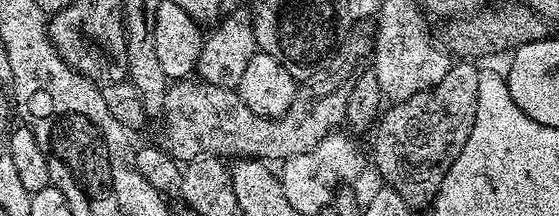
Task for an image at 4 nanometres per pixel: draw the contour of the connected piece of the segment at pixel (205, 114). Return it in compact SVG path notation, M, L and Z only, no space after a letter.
M360 33L355 37L355 35L349 36L347 40L343 42L342 54L344 53L344 58L340 61L340 66L337 67L333 73L328 73L324 78L319 81L319 79L313 79L307 83L301 84L296 90L296 97L290 103L290 107L282 116L274 117L263 117L262 115L254 115L254 111L250 111L250 107L246 107L246 103L240 98L239 92L236 89L223 89L222 86L214 86L208 82L201 79L176 79L171 82L168 86L168 103L166 106L166 118L168 117L168 145L166 144L166 152L169 157L181 162L187 163L193 161L198 157L219 157L221 159L240 158L240 159L263 159L265 162L273 163L272 161L277 161L277 163L283 163L288 160L288 158L294 155L302 155L303 153L310 152L313 147L315 147L318 142L322 139L326 139L331 133L337 132L345 124L348 115L348 90L350 88L350 82L353 80L354 72L352 73L352 68L355 67L356 61L360 61L369 56L373 52L374 45L364 33Z

